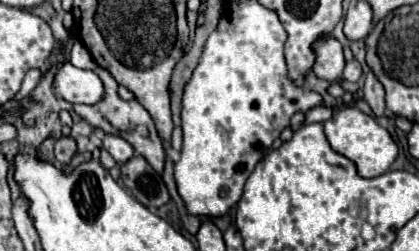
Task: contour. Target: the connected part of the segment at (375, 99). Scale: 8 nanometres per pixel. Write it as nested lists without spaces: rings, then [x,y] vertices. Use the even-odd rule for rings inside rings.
[[[372,71],[366,75],[366,83],[364,83],[362,91],[364,91],[364,99],[368,101],[368,105],[376,113],[376,117],[382,117],[384,111],[386,111],[386,105],[384,105],[384,87],[380,85],[380,81],[376,79],[376,75]]]

